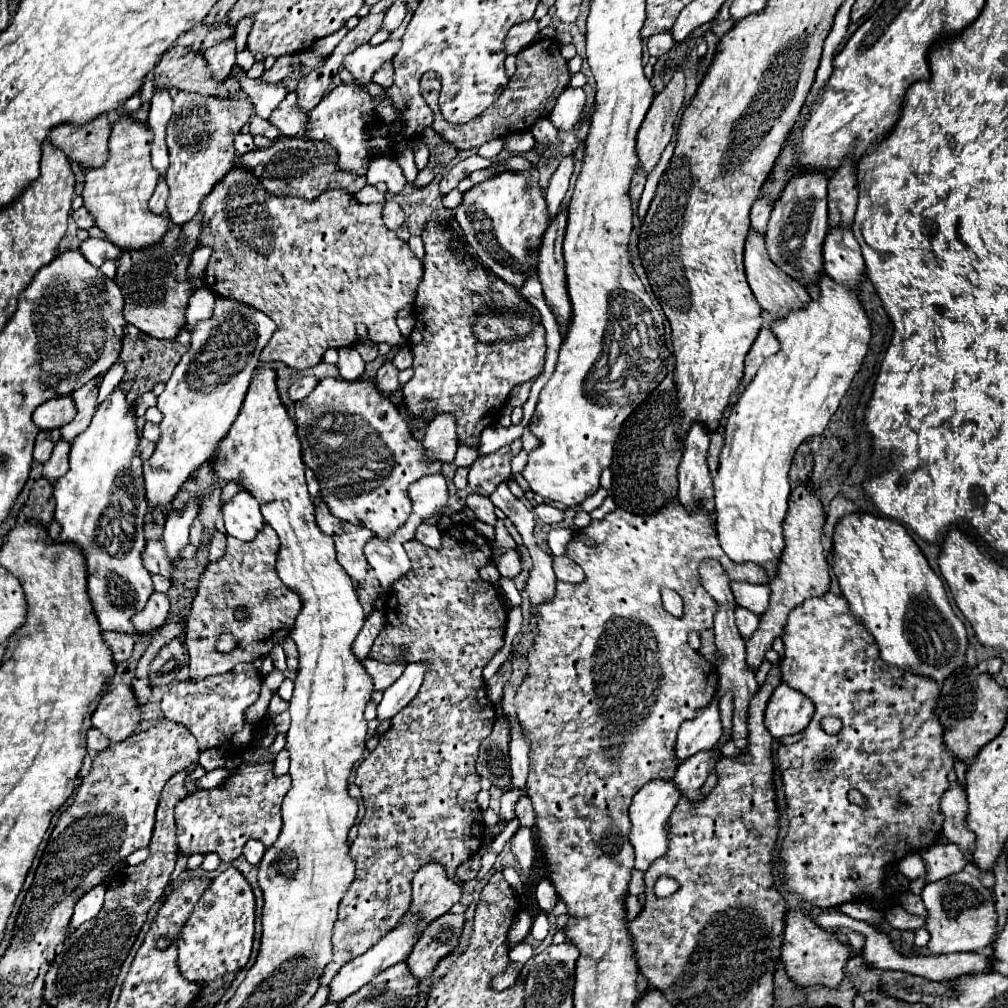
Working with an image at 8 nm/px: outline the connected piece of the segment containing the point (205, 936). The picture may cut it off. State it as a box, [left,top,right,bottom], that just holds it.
[178,866,254,998]

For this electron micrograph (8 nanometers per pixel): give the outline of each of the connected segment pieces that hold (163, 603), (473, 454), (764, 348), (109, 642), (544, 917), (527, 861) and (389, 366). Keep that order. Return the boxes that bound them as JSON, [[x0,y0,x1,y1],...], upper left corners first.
[[132,592,170,636],[454,445,478,467],[738,326,778,390],[102,632,136,662],[530,912,550,940],[510,828,534,882],[376,360,400,396]]

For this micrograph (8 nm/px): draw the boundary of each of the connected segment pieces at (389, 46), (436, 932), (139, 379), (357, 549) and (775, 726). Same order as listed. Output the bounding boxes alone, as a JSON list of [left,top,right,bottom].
[[344,12,412,90],[406,912,464,978],[118,324,190,406],[316,498,374,584],[764,682,814,738]]

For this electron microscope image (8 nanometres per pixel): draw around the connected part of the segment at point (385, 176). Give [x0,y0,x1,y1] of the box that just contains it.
[366,156,406,194]

